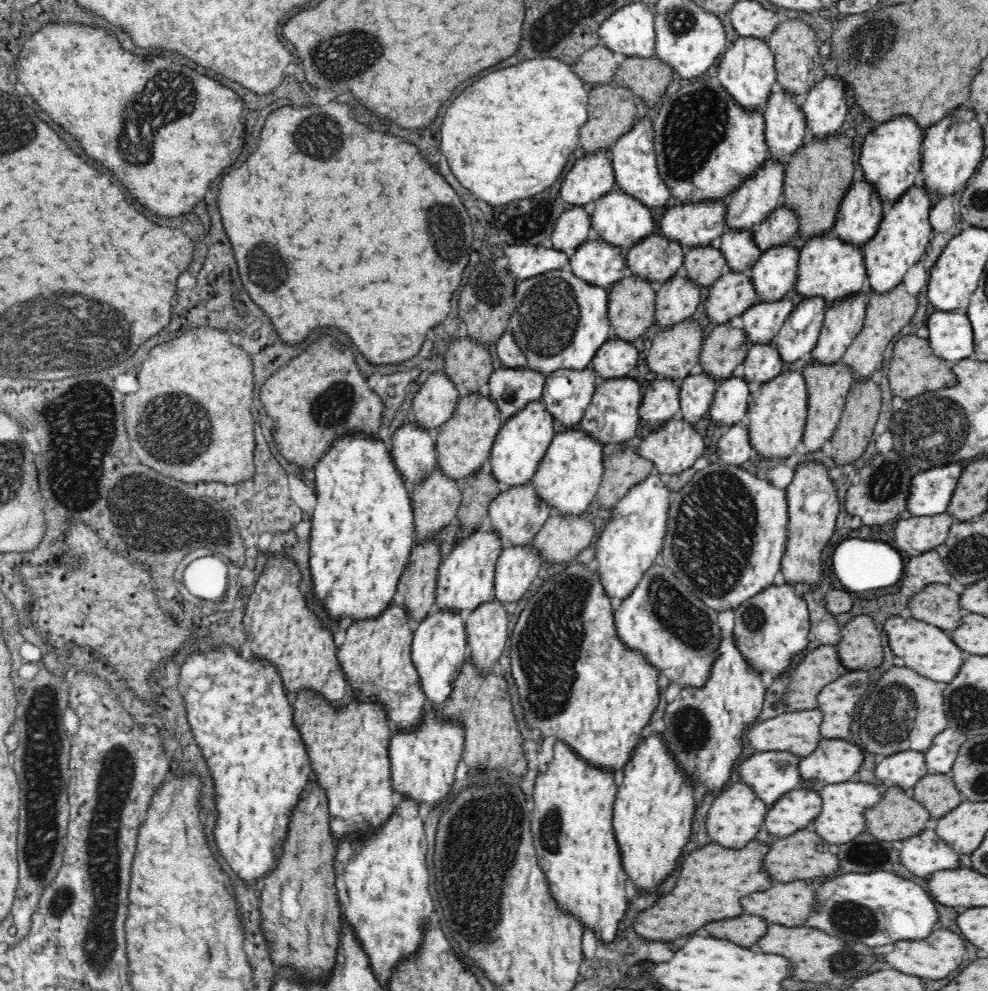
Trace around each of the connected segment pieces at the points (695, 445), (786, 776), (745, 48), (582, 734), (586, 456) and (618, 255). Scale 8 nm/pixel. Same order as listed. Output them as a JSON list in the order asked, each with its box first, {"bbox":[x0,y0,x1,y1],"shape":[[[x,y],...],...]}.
[{"bbox":[636,416,706,481],"shape":[[[680,416],[669,420],[664,428],[660,428],[658,432],[649,434],[646,438],[640,439],[640,444],[636,451],[638,455],[650,460],[656,467],[656,474],[665,481],[669,476],[678,475],[684,470],[693,468],[698,458],[702,457],[702,453],[706,452],[703,437],[696,433],[696,430],[688,421],[684,421]]]},{"bbox":[738,751,801,806],"shape":[[[788,751],[756,752],[738,764],[741,782],[772,806],[781,796],[801,788],[801,757]]]},{"bbox":[717,37,777,112],"shape":[[[740,37],[732,48],[725,50],[718,60],[717,79],[732,99],[746,111],[763,112],[769,99],[772,85],[777,81],[774,53],[766,41],[752,37]]]},{"bbox":[510,562,660,776],"shape":[[[576,562],[568,564],[559,570],[559,573],[552,575],[540,588],[540,590],[527,601],[527,604],[522,610],[518,621],[512,632],[512,638],[510,638],[510,664],[512,664],[512,676],[516,680],[516,686],[518,686],[518,700],[520,700],[520,706],[522,706],[522,714],[524,714],[524,720],[528,724],[528,728],[532,730],[538,730],[542,738],[558,738],[558,740],[564,740],[564,744],[570,746],[570,749],[580,757],[584,759],[586,763],[596,767],[596,769],[602,769],[602,771],[610,771],[610,773],[618,776],[618,772],[623,770],[624,765],[630,760],[634,749],[642,742],[642,730],[651,721],[658,702],[660,700],[660,689],[658,689],[658,671],[656,667],[652,667],[642,655],[632,650],[627,650],[622,643],[622,639],[618,637],[615,627],[615,614],[612,612],[612,606],[610,605],[610,598],[606,595],[600,579],[598,579],[598,571],[594,565],[584,566],[577,564]]]},{"bbox":[530,428,606,517],"shape":[[[581,428],[565,431],[555,434],[530,481],[530,486],[534,487],[534,493],[548,504],[552,514],[580,517],[597,496],[603,479],[603,459],[606,452],[602,443],[587,436]]]},{"bbox":[569,239,631,290],"shape":[[[597,239],[586,241],[575,250],[569,257],[569,268],[586,283],[610,290],[612,285],[631,274],[625,259],[624,250]]]}]

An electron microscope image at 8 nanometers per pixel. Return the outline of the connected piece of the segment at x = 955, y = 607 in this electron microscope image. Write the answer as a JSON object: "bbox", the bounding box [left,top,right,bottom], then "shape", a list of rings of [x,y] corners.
{"bbox":[907,584,965,632],"shape":[[[928,584],[909,601],[907,610],[912,610],[912,616],[916,620],[951,632],[961,625],[965,615],[960,604],[960,595],[947,584]]]}

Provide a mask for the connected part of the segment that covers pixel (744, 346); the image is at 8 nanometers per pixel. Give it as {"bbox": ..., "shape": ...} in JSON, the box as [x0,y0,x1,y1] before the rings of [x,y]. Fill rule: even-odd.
{"bbox":[700,322,750,384],"shape":[[[730,322],[716,325],[703,343],[700,366],[718,384],[730,380],[734,369],[744,363],[750,347],[744,331]]]}

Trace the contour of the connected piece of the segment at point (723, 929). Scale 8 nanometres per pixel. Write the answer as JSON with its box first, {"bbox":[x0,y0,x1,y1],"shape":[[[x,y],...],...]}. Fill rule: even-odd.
{"bbox":[706,916,768,948],"shape":[[[738,916],[734,920],[720,920],[706,926],[714,938],[730,940],[744,948],[754,946],[768,930],[768,924],[760,916]]]}

